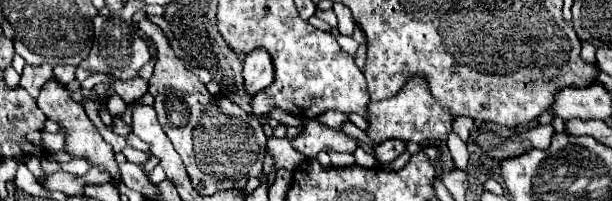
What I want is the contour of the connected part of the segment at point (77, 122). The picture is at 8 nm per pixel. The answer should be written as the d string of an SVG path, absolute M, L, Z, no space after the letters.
M50 78L42 90L40 90L40 96L38 96L38 108L46 114L48 120L54 120L58 122L64 130L66 130L66 152L70 152L72 156L84 156L92 166L100 166L104 170L110 172L112 180L118 180L120 174L118 174L118 164L114 160L114 152L112 152L112 146L108 142L104 142L104 138L98 134L96 126L92 124L92 120L88 118L86 110L82 104L74 102L68 94L68 90L56 80L56 78Z

